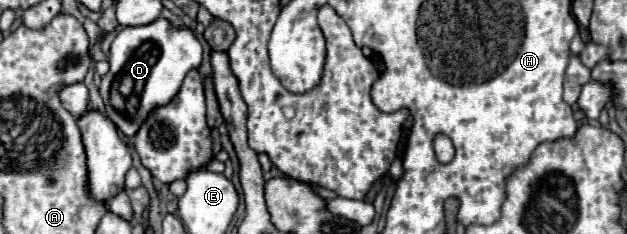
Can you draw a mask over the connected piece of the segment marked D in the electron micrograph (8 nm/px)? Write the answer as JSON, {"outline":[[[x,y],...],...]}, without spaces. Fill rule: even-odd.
{"outline":[[[162,17],[142,27],[124,27],[110,45],[110,71],[100,81],[100,97],[108,119],[122,135],[134,137],[152,109],[162,107],[176,97],[186,73],[196,69],[200,61],[202,45],[188,27],[176,29]]]}

